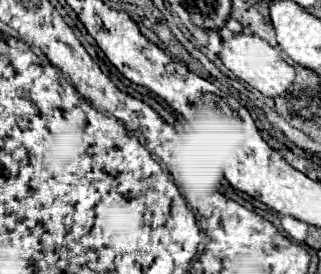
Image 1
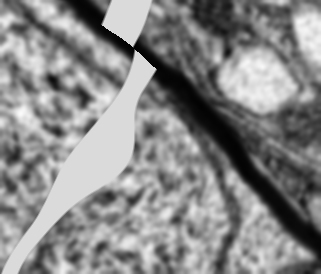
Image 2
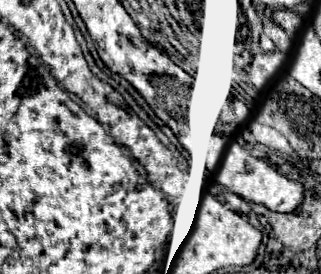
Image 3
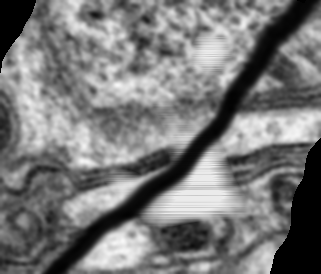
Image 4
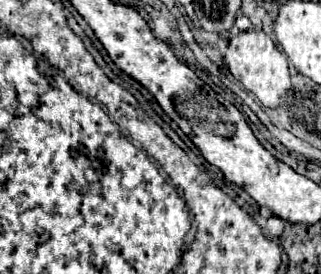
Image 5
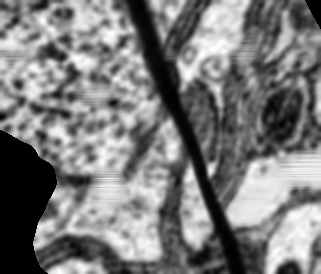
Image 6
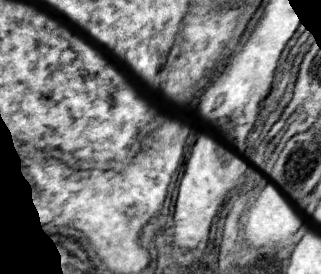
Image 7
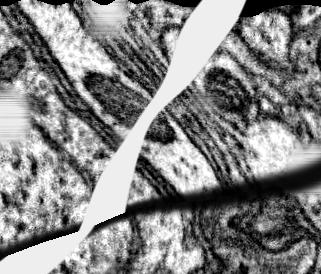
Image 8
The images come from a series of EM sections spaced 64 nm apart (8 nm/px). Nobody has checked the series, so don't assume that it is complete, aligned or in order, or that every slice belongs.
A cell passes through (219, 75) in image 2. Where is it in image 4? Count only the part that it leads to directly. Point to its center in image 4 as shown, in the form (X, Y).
(109, 243)

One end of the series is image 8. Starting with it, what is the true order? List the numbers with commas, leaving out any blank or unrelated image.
8, 4, 7, 6, 3, 5, 1, 2

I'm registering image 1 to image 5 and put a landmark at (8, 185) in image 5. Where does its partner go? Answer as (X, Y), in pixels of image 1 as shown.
(10, 190)

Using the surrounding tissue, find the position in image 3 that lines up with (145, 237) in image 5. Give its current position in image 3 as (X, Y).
(128, 237)

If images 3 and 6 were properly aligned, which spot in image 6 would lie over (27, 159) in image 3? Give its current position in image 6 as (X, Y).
(110, 40)

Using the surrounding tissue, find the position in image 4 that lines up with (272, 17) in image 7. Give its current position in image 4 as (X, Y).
(295, 121)

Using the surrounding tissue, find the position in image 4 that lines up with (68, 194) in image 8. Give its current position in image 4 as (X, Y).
(168, 81)

